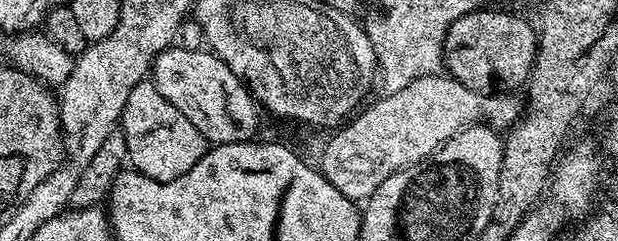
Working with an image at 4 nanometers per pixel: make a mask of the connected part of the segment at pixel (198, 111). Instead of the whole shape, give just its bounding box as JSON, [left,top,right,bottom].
[151,44,259,144]

